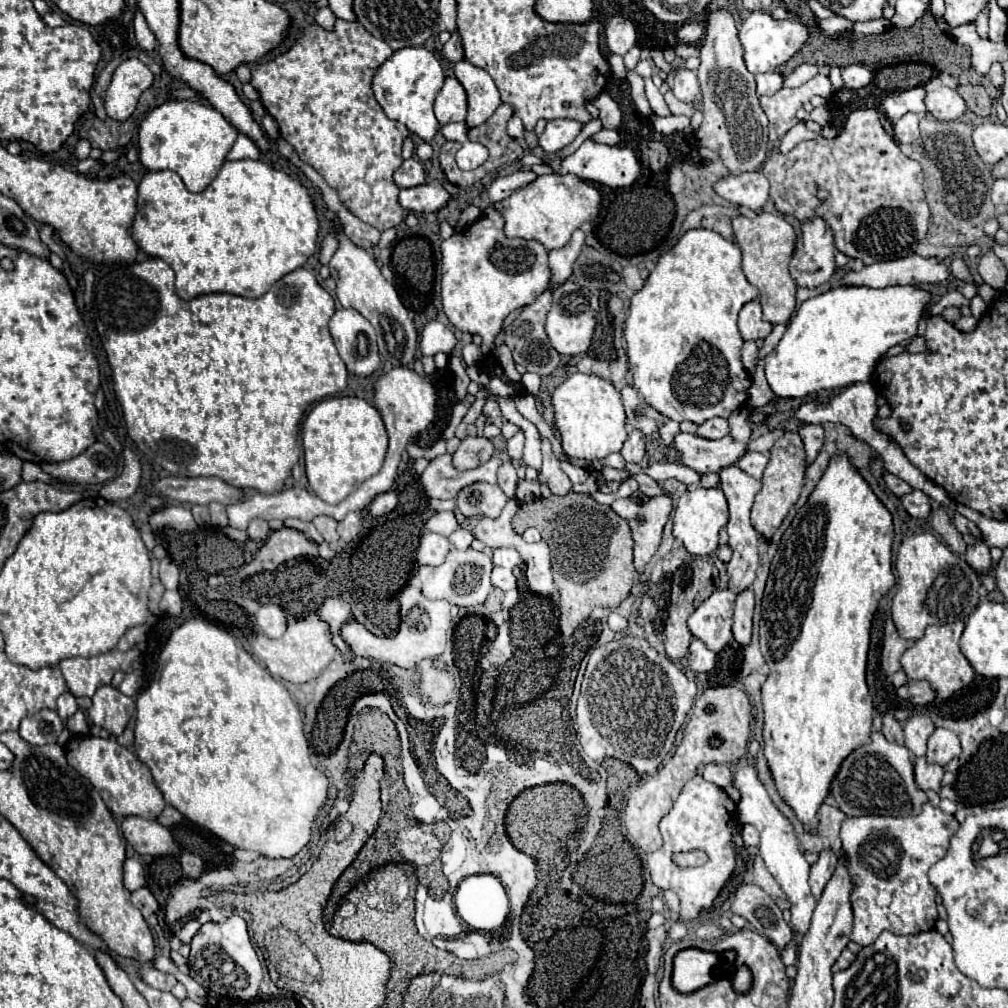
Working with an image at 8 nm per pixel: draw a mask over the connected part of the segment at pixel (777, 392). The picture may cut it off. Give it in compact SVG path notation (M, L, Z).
M840 286L806 300L794 320L790 320L778 346L764 358L766 380L774 396L794 400L818 390L868 382L876 360L888 348L906 344L916 334L918 320L928 302L930 294L914 286L892 286L886 290Z

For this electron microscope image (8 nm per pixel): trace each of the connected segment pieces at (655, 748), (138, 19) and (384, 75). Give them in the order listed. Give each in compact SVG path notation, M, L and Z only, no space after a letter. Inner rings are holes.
M620 638L594 648L576 708L576 736L584 752L602 762L606 756L628 762L636 772L654 772L670 752L676 732L696 698L696 684L644 638Z
M136 10L136 14L134 14L134 34L136 34L136 42L140 44L142 50L152 52L156 48L156 36L148 28L146 18L144 18L144 14L140 10Z
M410 46L396 50L372 76L372 90L382 106L384 114L390 120L402 122L410 132L420 136L422 140L432 140L438 130L438 120L432 112L432 104L436 94L444 84L444 70L436 56L424 46Z

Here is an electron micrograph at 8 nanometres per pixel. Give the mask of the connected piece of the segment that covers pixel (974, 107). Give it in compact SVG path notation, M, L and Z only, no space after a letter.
M960 86L958 88L960 96L966 100L966 106L978 116L978 118L988 118L992 110L992 100L986 94L982 86Z

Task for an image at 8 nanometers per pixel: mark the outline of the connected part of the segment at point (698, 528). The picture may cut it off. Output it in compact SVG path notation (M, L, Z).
M690 488L678 500L674 510L674 538L684 544L692 556L706 556L718 550L718 532L728 522L728 504L720 488Z

